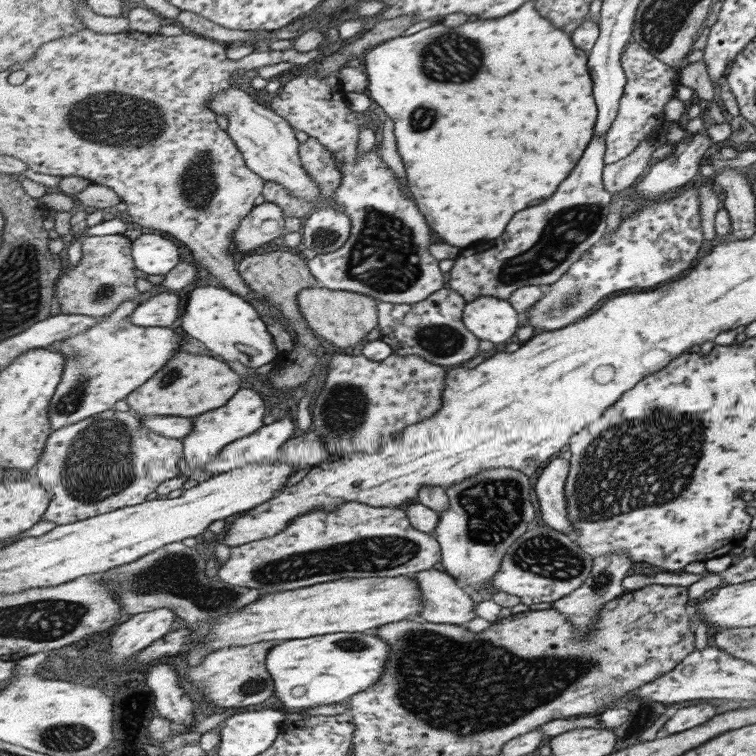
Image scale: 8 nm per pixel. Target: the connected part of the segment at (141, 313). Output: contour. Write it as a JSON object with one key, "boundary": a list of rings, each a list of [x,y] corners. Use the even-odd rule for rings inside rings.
{"boundary":[[[171,292],[159,293],[140,304],[131,316],[135,326],[171,326],[181,314],[181,298]]]}

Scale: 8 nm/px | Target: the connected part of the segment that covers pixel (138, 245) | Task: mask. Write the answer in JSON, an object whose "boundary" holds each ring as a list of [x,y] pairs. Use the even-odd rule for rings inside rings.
{"boundary":[[[143,233],[134,240],[133,255],[137,268],[147,275],[165,276],[182,262],[179,246],[153,233]]]}

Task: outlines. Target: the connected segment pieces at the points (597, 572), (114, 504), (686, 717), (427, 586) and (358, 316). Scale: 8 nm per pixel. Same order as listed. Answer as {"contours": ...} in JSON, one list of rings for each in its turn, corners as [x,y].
{"contours":[[[[606,554],[595,558],[594,568],[586,584],[575,590],[571,595],[552,602],[551,608],[563,612],[563,615],[567,615],[567,619],[571,619],[571,623],[576,626],[578,632],[590,632],[590,628],[596,624],[595,617],[599,615],[599,611],[607,605],[607,602],[611,602],[611,600],[625,594],[623,578],[629,576],[629,570],[633,568],[633,563],[628,554]]],[[[115,408],[78,422],[54,430],[46,442],[45,453],[37,464],[37,478],[43,488],[54,494],[45,519],[58,525],[93,518],[114,510],[147,502],[147,496],[155,492],[165,480],[179,476],[179,462],[184,455],[182,440],[167,438],[147,428],[141,416],[132,410],[116,411]]],[[[699,703],[682,707],[665,722],[663,727],[659,729],[658,736],[667,736],[667,734],[675,734],[681,730],[687,730],[691,726],[699,726],[703,722],[707,722],[711,716],[715,716],[715,706],[713,704]]],[[[431,568],[414,573],[423,590],[421,618],[435,624],[465,625],[479,618],[475,613],[477,602],[457,584],[447,571]]],[[[323,287],[308,288],[298,294],[298,303],[310,327],[324,340],[337,347],[349,348],[365,340],[365,336],[379,328],[379,299],[349,291],[337,291]]]]}

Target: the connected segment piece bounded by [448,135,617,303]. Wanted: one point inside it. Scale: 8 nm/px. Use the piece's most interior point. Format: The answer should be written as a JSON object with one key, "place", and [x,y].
{"place":[539,247]}

